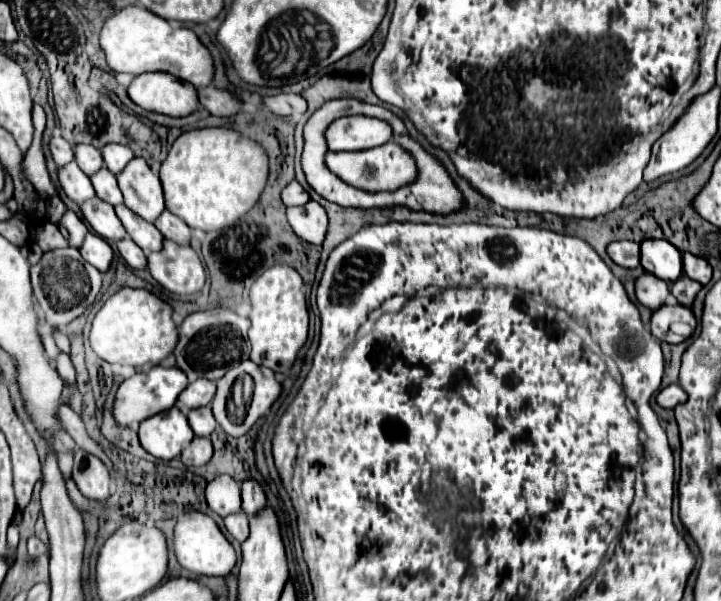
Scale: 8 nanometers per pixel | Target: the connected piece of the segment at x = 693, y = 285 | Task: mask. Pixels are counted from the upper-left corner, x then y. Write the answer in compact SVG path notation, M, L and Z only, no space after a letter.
M682 275L680 279L676 279L676 281L672 283L670 291L672 291L672 295L676 297L676 301L678 301L680 305L692 307L692 301L694 301L696 293L700 291L700 287L702 287L700 283L696 283L694 279L688 279L686 275Z

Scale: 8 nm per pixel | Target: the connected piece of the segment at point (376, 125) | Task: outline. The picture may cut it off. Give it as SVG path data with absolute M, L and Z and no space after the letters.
M342 117L328 131L326 141L330 151L362 151L380 147L392 139L392 127L376 117Z

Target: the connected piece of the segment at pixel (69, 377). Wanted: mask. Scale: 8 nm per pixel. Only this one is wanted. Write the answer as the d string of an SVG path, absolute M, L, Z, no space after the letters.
M60 353L60 355L58 355L56 369L58 369L60 377L62 377L68 385L76 387L76 369L74 369L74 365L72 365L72 361L70 361L70 357L68 357L66 353Z

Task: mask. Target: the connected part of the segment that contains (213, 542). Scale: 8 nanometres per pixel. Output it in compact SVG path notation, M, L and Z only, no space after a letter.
M190 511L178 519L176 529L174 529L174 547L176 547L178 563L198 575L222 575L224 577L236 565L234 547L228 543L224 533L218 529L216 521L200 511Z

